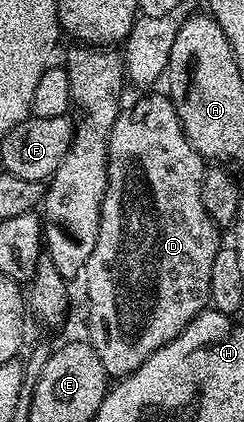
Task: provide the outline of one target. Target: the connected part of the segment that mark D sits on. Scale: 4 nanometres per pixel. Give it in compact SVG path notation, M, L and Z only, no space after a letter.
M166 94L163 95L147 95L144 99L139 99L131 108L120 110L117 121L113 125L111 130L111 136L107 138L107 188L105 189L105 197L103 198L103 204L101 205L101 225L99 226L99 232L97 233L97 245L93 245L93 253L89 257L87 266L85 268L85 280L87 279L87 335L86 338L89 340L91 347L97 353L97 357L101 357L101 365L105 365L108 376L111 377L122 377L124 375L132 375L138 367L145 362L147 358L153 353L157 353L157 349L161 349L165 345L169 345L169 341L173 341L179 336L184 329L186 329L192 321L197 318L201 312L208 310L211 302L211 294L209 293L209 272L213 270L213 257L217 257L221 246L221 235L220 228L216 227L215 223L209 217L209 213L205 213L205 205L201 205L201 185L203 184L203 176L205 174L205 160L195 152L193 145L185 137L183 132L183 126L181 121L177 117L175 112L175 106L171 104L170 98Z

